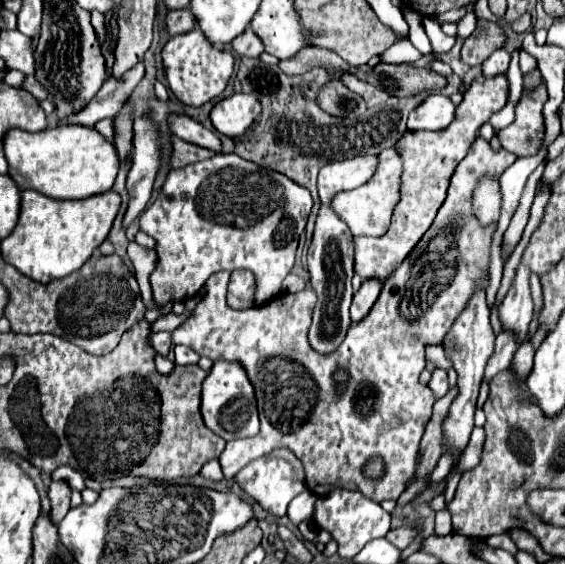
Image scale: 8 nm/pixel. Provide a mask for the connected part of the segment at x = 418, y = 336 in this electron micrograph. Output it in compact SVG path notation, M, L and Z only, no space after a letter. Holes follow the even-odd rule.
M477 135L467 157L457 165L457 171L451 177L447 199L443 201L433 225L423 235L423 239L415 245L409 257L401 263L395 275L383 285L381 295L373 305L373 311L369 311L369 315L361 323L351 323L351 329L343 345L333 355L313 353L307 341L311 311L315 303L315 295L311 287L305 287L303 291L291 295L277 295L273 301L265 303L265 307L235 311L225 301L229 271L219 271L207 279L203 297L197 303L195 311L187 321L183 321L171 333L171 345L191 347L201 357L209 357L211 361L219 361L219 359L239 361L247 369L247 375L255 385L261 431L253 439L229 441L225 445L225 451L219 457L225 479L231 479L247 463L275 449L289 449L303 463L305 485L317 497L327 495L331 489L345 487L345 489L361 491L365 497L373 499L375 503L381 503L385 499L395 499L395 501L399 499L399 495L403 493L407 481L415 471L419 441L431 417L431 407L435 403L429 387L419 385L419 373L425 369L425 347L429 343L441 343L445 331L449 329L449 323L453 323L455 315L459 315L461 307L469 301L469 295L473 293L475 285L483 283L487 287L487 263L489 263L489 245L493 231L481 231L481 227L473 223L473 215L469 211L471 191L483 173L499 175L513 161L515 161L513 153L503 149L495 153L489 141ZM481 247L487 247L485 259L477 257L477 251L481 251ZM337 369L345 369L349 373L349 381L341 391L341 395L337 395L337 383L333 379L333 373ZM375 453L381 453L381 457L389 461L389 471L381 481L367 481L361 475L361 467L365 459Z

